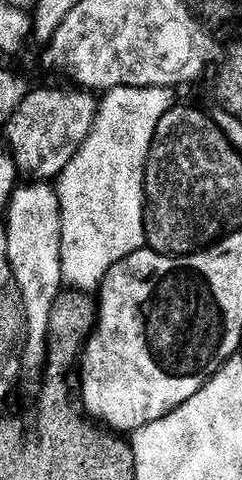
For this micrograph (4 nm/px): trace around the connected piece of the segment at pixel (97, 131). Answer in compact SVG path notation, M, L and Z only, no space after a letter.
M119 86L118 88L107 91L107 93L99 99L96 108L96 119L92 125L90 136L86 136L86 140L80 145L78 152L70 160L70 164L66 164L66 168L60 173L58 181L54 186L56 199L59 202L60 213L60 276L65 287L75 288L80 292L95 291L100 282L103 281L110 267L114 264L118 264L126 256L130 256L134 252L145 249L144 165L148 159L152 137L158 128L158 120L162 120L162 116L166 112L170 112L173 106L177 105L178 98L175 98L172 94L175 93L167 86Z

